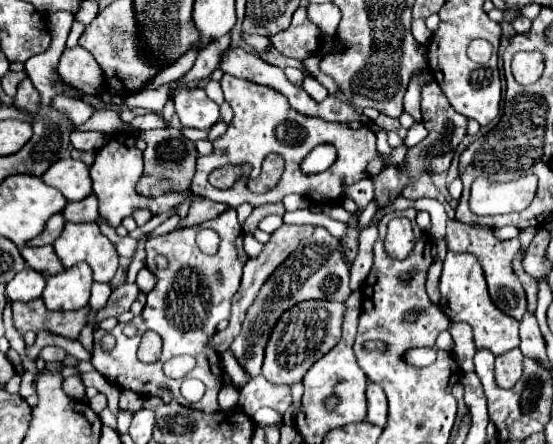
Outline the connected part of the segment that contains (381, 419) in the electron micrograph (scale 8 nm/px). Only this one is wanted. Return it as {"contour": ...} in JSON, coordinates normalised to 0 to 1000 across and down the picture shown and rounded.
{"contour":[[[664,860],[664,950],[696,959],[700,950],[700,896],[689,869]]]}

